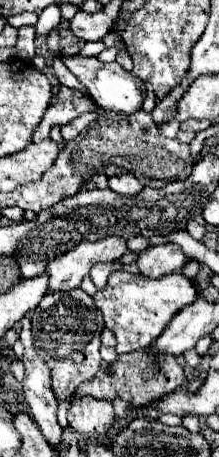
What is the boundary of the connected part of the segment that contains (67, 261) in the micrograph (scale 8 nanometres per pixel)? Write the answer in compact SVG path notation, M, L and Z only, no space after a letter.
M104 237L98 241L82 241L78 243L78 247L74 247L72 251L68 251L66 255L62 255L56 261L50 261L46 271L50 271L50 291L72 291L80 285L80 281L88 275L90 267L98 261L116 261L118 257L122 257L128 251L126 245L126 237Z

